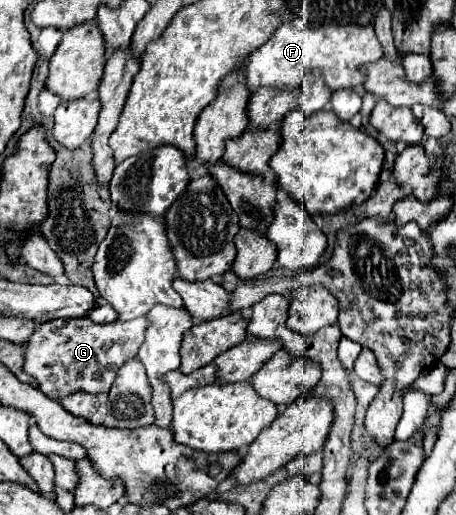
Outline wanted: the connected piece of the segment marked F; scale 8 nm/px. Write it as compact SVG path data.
M293 19L289 23L283 23L281 27L277 27L277 31L271 35L271 39L261 45L257 51L251 53L249 63L247 63L247 89L255 91L257 87L275 87L275 89L283 89L283 87L299 87L303 73L309 69L321 69L325 83L329 89L341 89L341 87L359 87L365 81L365 73L361 71L363 65L369 65L373 61L379 61L383 57L383 49L381 43L377 41L373 23L369 25L322 25L313 27L309 23L305 23L305 19Z

